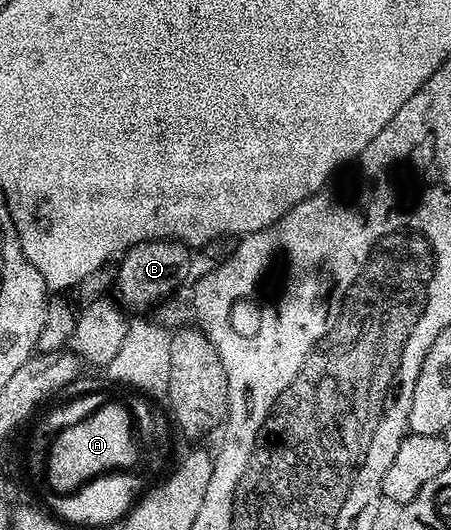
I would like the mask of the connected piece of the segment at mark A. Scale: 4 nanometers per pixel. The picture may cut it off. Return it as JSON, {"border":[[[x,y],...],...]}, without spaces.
{"border":[[[107,401],[76,425],[62,429],[51,440],[46,451],[46,483],[56,483],[56,487],[73,487],[84,479],[84,475],[100,471],[100,467],[116,467],[116,463],[138,459],[136,445],[138,447],[132,412],[123,402]]]}

